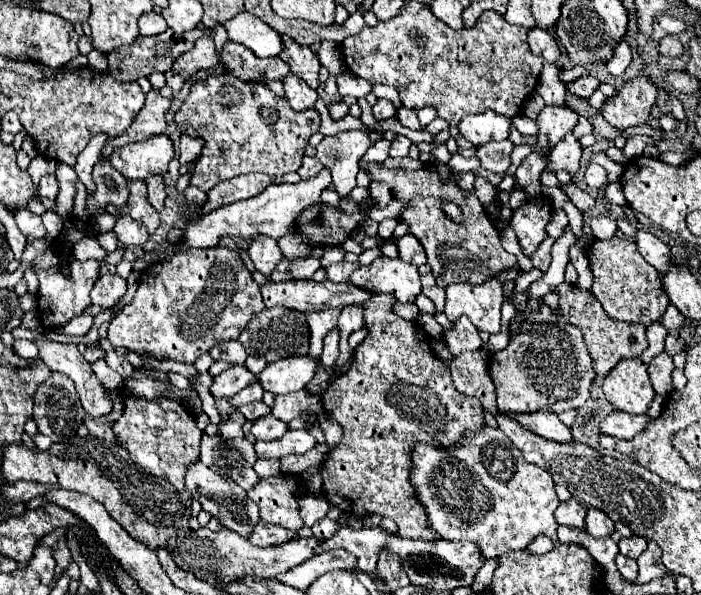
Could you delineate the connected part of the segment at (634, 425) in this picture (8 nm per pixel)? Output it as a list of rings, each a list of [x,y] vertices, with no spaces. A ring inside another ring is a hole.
[[[614,410],[612,414],[608,414],[602,422],[600,422],[600,432],[614,436],[614,438],[632,438],[638,432],[646,430],[648,424],[652,424],[654,418],[648,414],[642,416],[632,416],[620,410]]]

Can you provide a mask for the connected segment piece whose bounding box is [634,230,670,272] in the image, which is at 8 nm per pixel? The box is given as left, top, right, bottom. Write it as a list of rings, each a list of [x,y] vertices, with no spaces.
[[[638,230],[636,236],[634,236],[634,242],[636,242],[640,254],[642,254],[658,272],[660,272],[660,270],[666,272],[666,262],[670,260],[670,250],[668,250],[668,246],[666,246],[660,238],[656,238],[656,236],[650,234],[650,232]]]

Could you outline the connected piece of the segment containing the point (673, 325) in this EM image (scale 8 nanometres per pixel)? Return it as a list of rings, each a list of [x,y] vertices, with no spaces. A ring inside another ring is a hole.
[[[668,304],[666,312],[662,314],[662,324],[664,324],[668,330],[676,330],[676,328],[680,328],[682,322],[684,322],[684,316],[676,310],[676,306]]]

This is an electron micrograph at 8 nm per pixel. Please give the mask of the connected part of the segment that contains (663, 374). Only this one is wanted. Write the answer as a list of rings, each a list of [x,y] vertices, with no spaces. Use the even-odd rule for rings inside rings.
[[[668,352],[658,354],[648,366],[652,386],[662,396],[666,396],[666,394],[670,394],[674,390],[672,388],[672,370],[674,370],[674,362],[672,362],[672,356]]]

